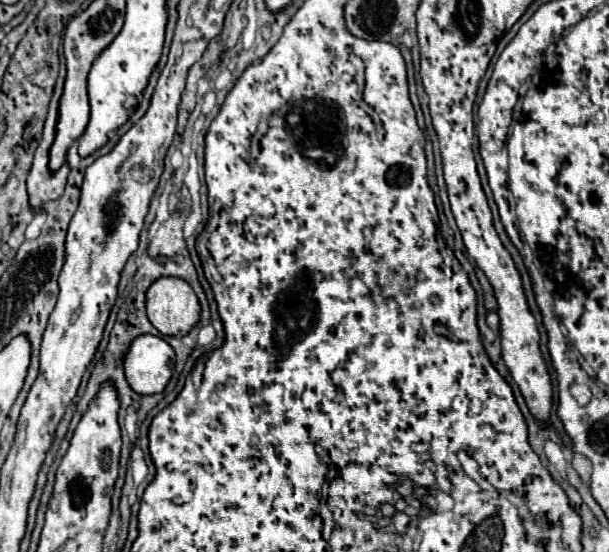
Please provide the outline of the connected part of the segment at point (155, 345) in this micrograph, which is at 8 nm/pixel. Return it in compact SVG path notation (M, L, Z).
M140 335L124 359L126 379L140 395L162 393L172 379L172 361L174 349L162 337Z

